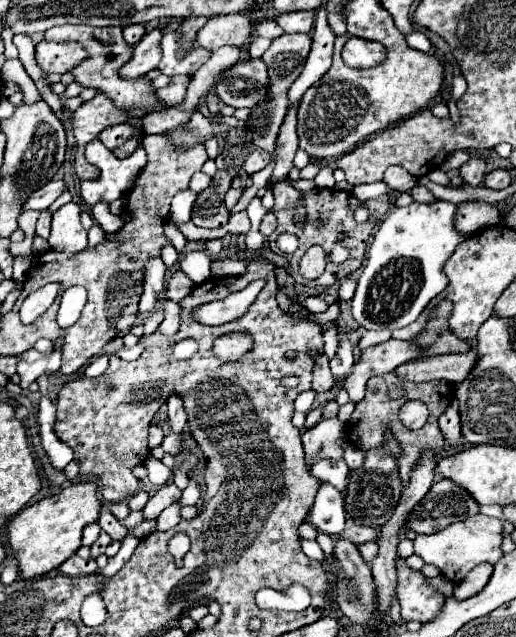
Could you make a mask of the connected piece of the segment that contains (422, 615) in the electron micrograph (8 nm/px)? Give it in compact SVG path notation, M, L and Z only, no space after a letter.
M397 559L397 599L401 603L401 617L409 621L431 621L443 607L443 593L427 583L421 571L413 571L403 559Z

